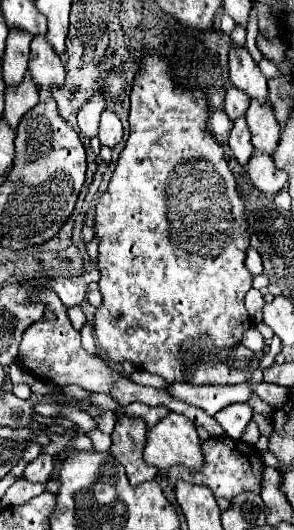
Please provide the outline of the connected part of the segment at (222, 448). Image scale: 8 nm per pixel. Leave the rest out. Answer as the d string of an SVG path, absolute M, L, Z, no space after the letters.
M212 437L212 439L202 443L202 453L204 453L204 467L202 469L188 471L184 467L172 467L168 471L172 487L176 485L178 479L184 479L188 483L210 487L216 499L232 501L242 491L254 491L260 495L264 463L262 463L262 455L256 451L254 445L248 445L248 443L230 439L230 437Z

